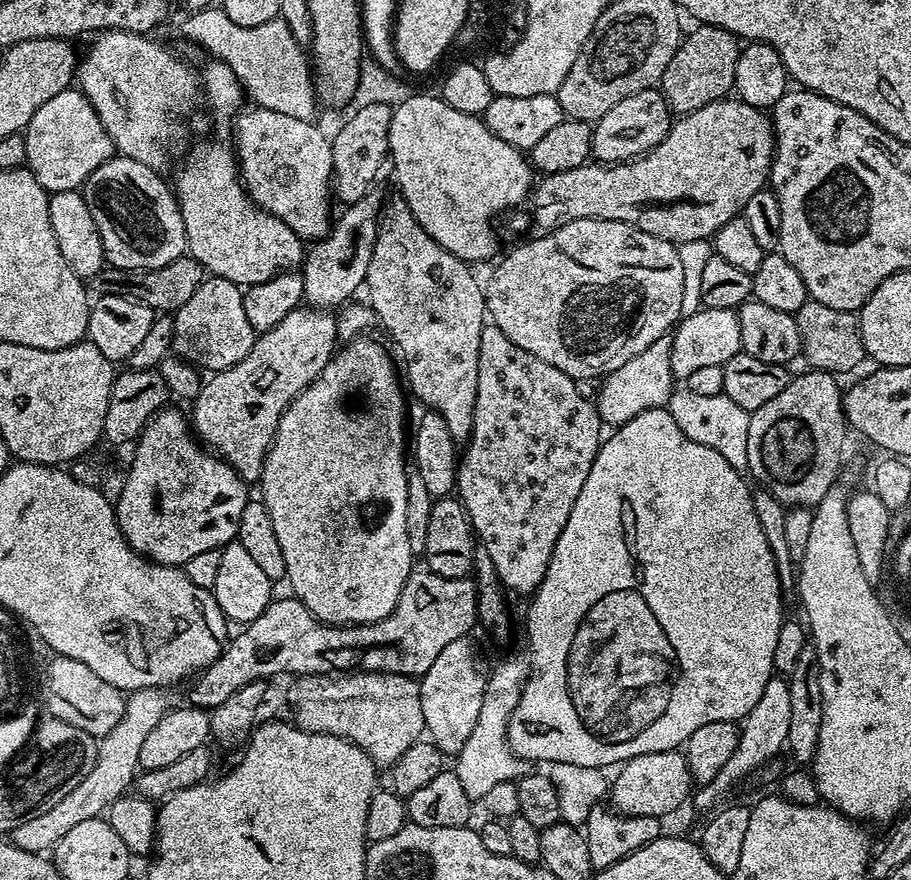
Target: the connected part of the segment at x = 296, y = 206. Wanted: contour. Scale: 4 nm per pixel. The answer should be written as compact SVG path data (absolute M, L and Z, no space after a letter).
M248 106L243 109L235 117L236 123L236 144L234 143L234 151L238 161L238 175L247 190L248 195L252 198L252 203L257 204L259 208L269 212L272 216L282 218L282 222L286 222L286 226L290 226L290 230L294 230L294 234L298 234L300 239L305 242L315 242L323 236L327 236L330 227L330 221L333 219L332 204L334 205L334 177L332 175L332 142L320 128L315 128L312 120L303 120L302 118L290 118L286 114L278 114L274 110L266 110L255 106Z

